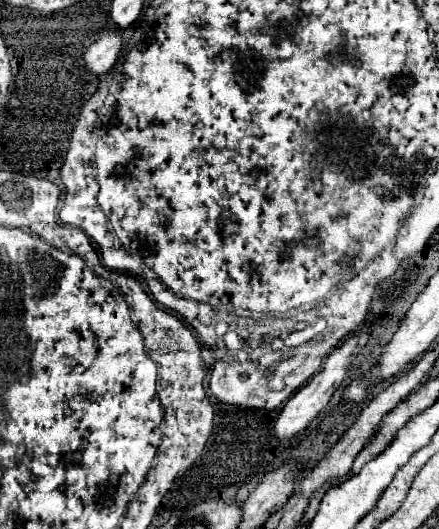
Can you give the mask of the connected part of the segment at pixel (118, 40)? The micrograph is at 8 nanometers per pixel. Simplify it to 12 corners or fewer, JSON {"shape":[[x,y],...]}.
{"shape":[[114,29],[88,47],[86,69],[106,75],[122,49],[122,31]]}

